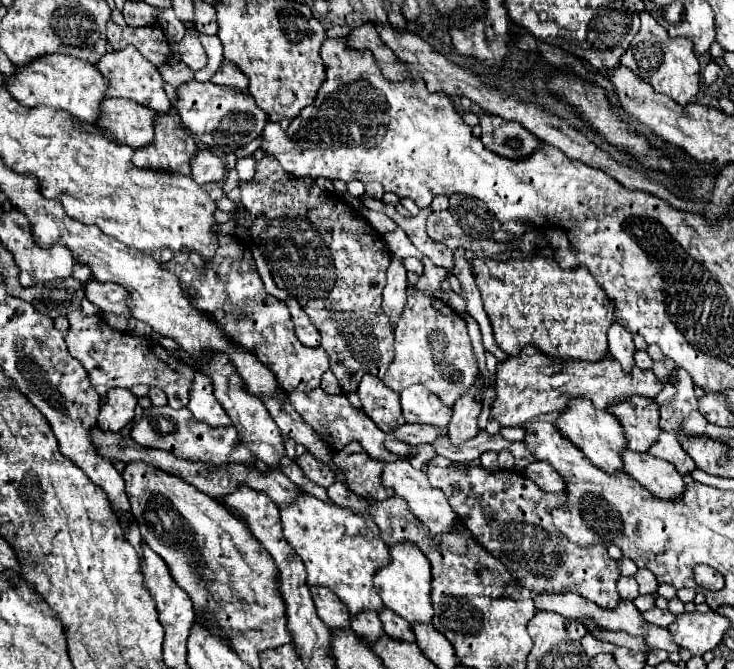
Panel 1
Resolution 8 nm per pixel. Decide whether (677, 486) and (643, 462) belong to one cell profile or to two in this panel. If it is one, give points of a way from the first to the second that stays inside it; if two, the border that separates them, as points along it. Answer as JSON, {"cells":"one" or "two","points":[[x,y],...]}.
{"cells":"one","points":[[659,475]]}

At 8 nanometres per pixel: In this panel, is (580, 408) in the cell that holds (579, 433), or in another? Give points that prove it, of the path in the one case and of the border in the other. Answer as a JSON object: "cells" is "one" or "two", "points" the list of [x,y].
{"cells":"one","points":[[575,429]]}

